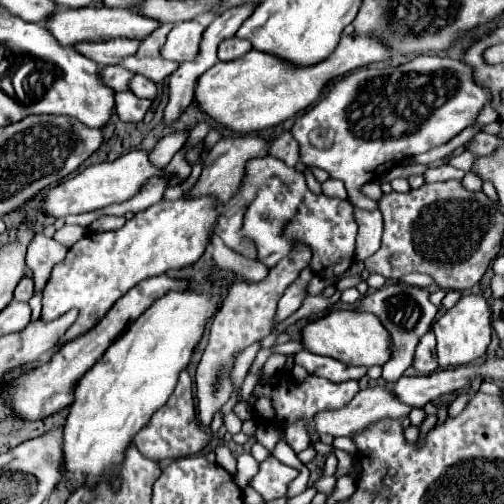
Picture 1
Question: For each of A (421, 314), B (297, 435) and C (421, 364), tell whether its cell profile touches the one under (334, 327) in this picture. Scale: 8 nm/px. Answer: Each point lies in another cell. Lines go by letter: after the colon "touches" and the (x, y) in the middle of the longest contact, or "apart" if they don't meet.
A: touches (385, 328)
B: apart
C: apart

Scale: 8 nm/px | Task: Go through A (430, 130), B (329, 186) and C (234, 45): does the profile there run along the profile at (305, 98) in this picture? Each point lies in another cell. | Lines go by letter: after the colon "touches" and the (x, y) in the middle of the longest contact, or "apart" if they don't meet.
A: touches (314, 104)
B: apart
C: touches (236, 58)

